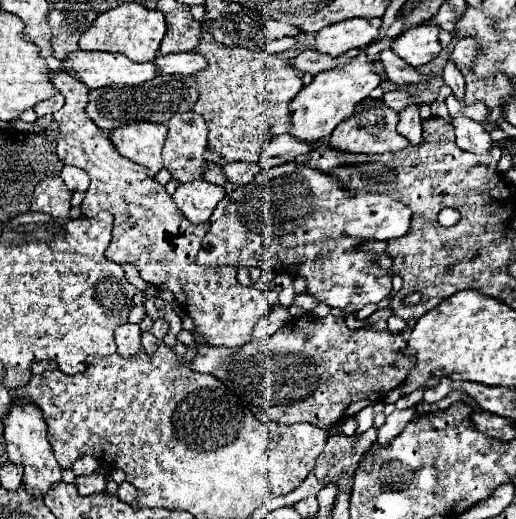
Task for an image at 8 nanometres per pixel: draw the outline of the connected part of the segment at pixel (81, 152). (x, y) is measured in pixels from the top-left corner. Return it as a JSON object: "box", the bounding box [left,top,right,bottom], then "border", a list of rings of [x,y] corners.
{"box":[48,73,268,347],"border":[[[50,73],[48,75],[52,85],[64,95],[66,103],[60,111],[54,111],[52,117],[58,121],[58,159],[64,165],[74,165],[82,167],[90,175],[90,187],[86,191],[86,197],[80,205],[84,217],[94,217],[100,211],[110,211],[114,215],[114,229],[112,229],[112,241],[106,249],[106,257],[114,263],[134,263],[140,269],[140,275],[146,283],[156,285],[158,289],[170,289],[176,297],[176,301],[182,305],[182,309],[192,317],[196,323],[196,331],[206,339],[208,345],[214,347],[240,347],[248,341],[252,341],[252,331],[260,319],[268,315],[268,301],[266,295],[260,289],[254,287],[244,287],[236,279],[236,269],[234,267],[200,267],[196,263],[196,255],[200,251],[202,239],[210,229],[210,223],[194,225],[184,219],[184,213],[176,207],[174,199],[166,193],[166,189],[152,177],[146,175],[146,169],[124,159],[108,139],[108,135],[92,121],[86,117],[84,107],[88,103],[88,89],[72,75],[68,73]]]}

